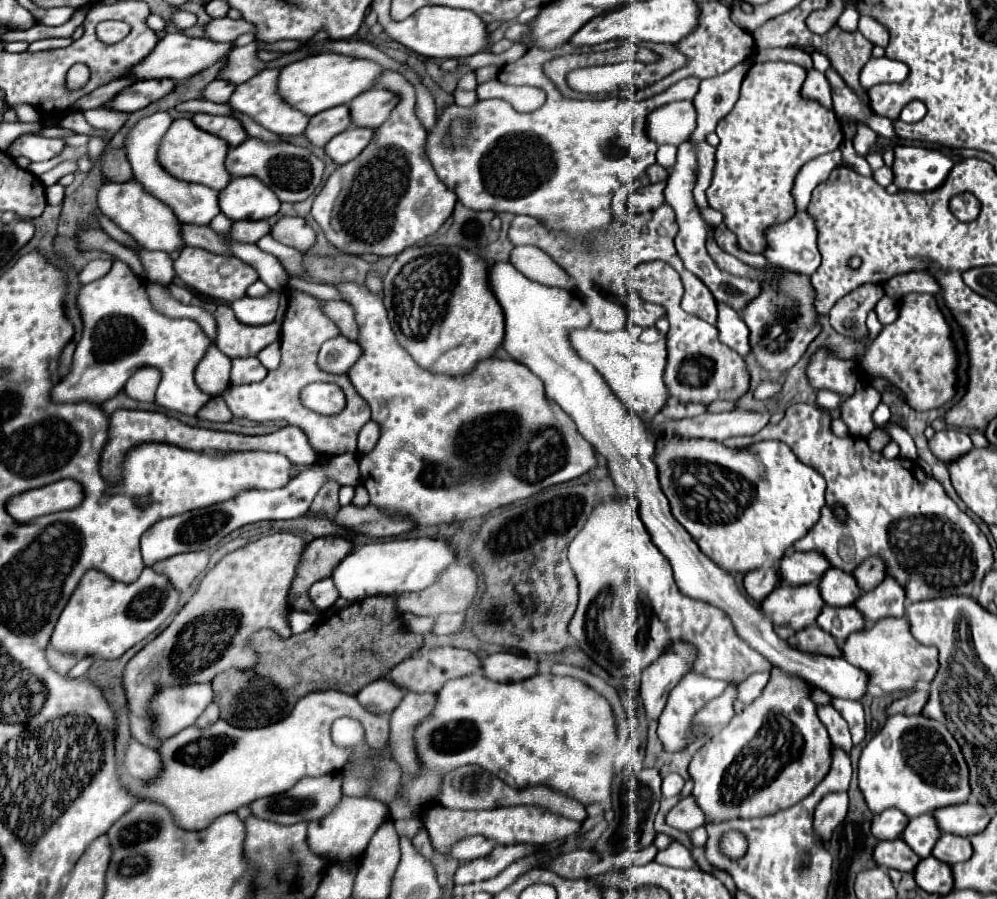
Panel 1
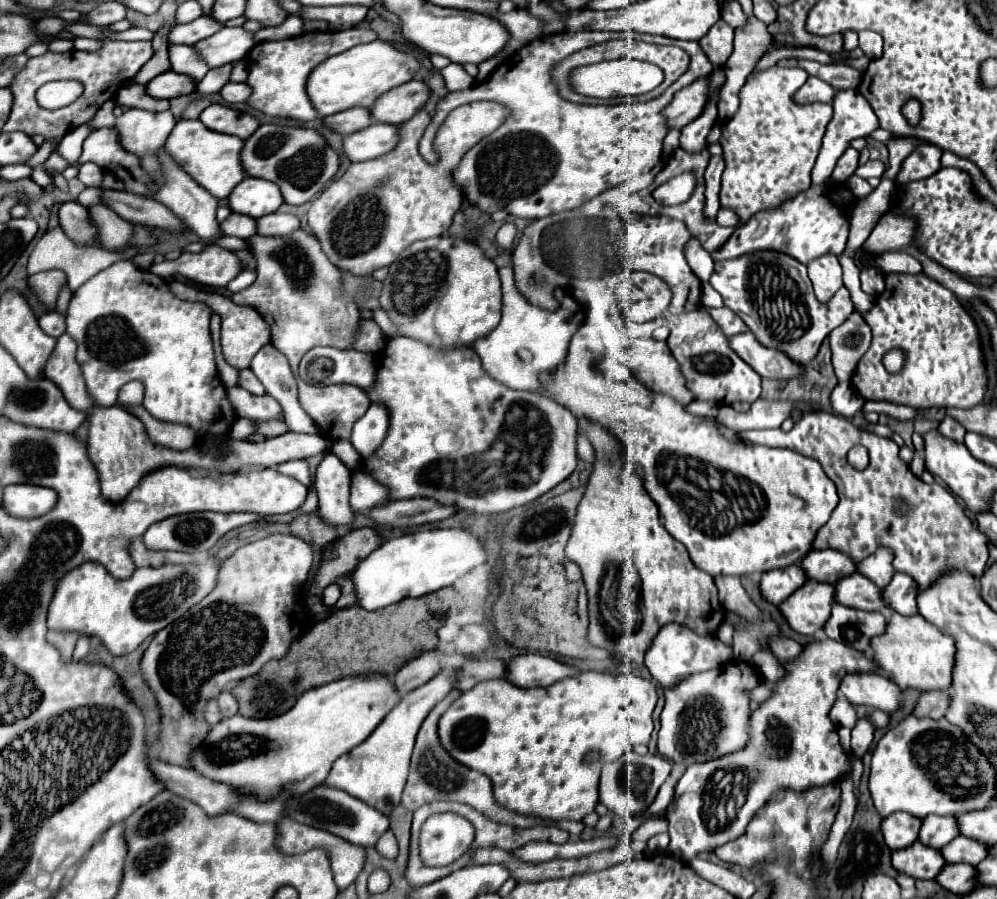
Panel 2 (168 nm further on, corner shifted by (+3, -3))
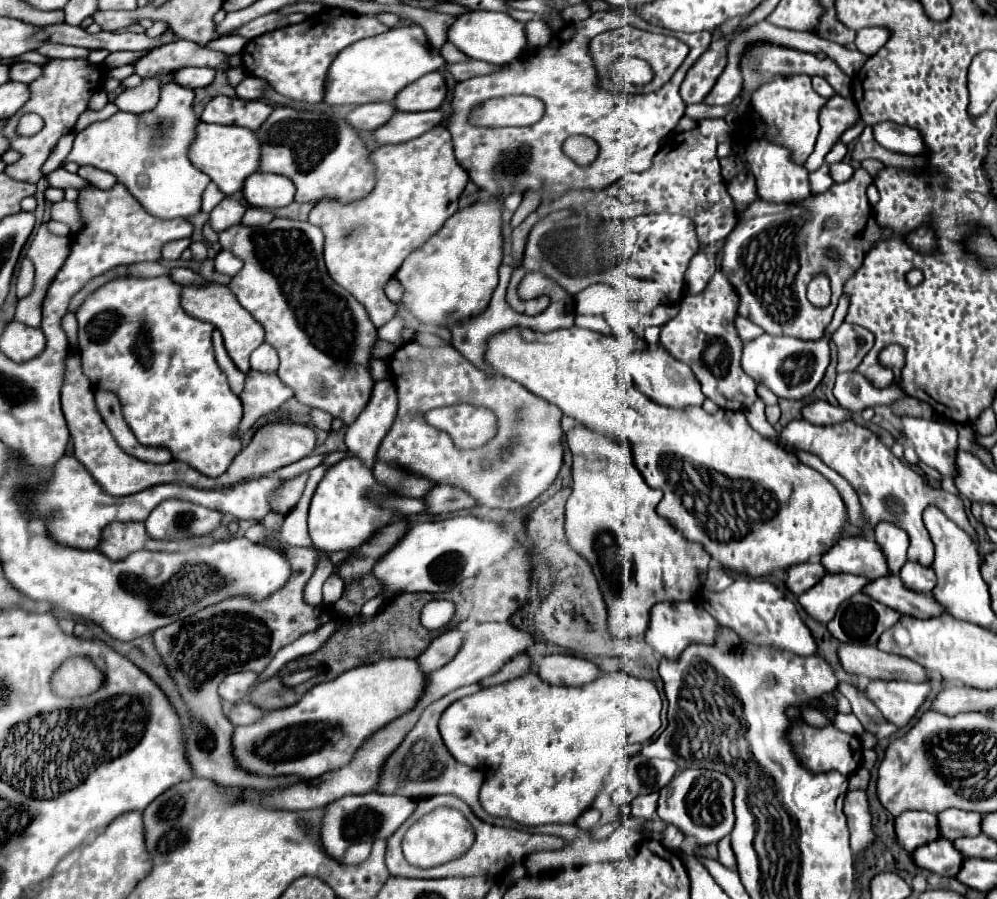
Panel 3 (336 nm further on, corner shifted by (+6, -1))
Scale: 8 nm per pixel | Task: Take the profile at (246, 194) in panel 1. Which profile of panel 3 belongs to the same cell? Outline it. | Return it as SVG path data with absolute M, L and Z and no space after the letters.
M253 173L245 179L243 185L243 197L251 207L261 207L261 209L285 207L293 201L293 195L295 187L283 175Z

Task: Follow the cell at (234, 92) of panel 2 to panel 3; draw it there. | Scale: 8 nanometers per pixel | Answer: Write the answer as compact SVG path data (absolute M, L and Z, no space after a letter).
M249 75L249 77L245 77L245 79L239 83L239 87L235 87L235 95L237 95L239 99L247 99L247 101L261 99L265 85L267 85L267 81Z

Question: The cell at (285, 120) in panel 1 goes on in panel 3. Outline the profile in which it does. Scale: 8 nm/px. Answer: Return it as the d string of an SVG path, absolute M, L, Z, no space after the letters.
M327 9L320 15L311 15L299 25L287 25L257 39L251 39L241 57L243 67L249 75L257 75L267 79L269 85L283 97L299 103L321 103L323 101L323 83L327 75L327 67L335 59L335 55L353 45L359 39L367 39L379 33L385 33L389 27L379 23L375 15L357 15L347 9Z

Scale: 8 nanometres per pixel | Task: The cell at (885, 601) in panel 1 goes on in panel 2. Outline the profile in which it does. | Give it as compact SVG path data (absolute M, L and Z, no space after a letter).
M896 573L888 587L882 589L884 601L890 605L890 609L898 611L900 615L914 615L918 613L916 597L920 593L916 581L906 573Z

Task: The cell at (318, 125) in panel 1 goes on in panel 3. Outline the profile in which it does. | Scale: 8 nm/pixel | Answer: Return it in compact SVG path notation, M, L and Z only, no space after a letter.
M367 103L355 107L345 119L355 127L357 131L373 131L389 121L389 117L395 113L391 103Z

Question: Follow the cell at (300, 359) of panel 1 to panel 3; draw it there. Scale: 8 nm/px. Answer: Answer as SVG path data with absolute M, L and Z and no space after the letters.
M273 219L263 227L235 225L219 233L223 249L243 259L243 269L231 279L229 289L235 293L239 303L265 327L265 343L277 349L281 365L279 379L293 389L293 397L307 405L327 411L345 425L351 425L369 401L373 379L369 375L371 345L377 339L377 329L371 323L367 309L343 287L339 287L327 273L323 263L323 233L319 227L307 221L295 219Z

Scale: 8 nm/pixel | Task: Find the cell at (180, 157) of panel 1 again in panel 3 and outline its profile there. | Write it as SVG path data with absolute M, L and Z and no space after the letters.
M203 121L197 123L195 139L191 141L189 159L193 167L207 173L211 181L219 187L223 195L233 195L243 189L243 181L259 169L259 141L251 129L235 127L235 125L207 125Z

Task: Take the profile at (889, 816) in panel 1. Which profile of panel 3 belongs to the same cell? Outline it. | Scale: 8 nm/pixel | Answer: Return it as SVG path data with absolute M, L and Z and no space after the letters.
M905 811L903 815L895 817L895 833L899 845L913 851L923 843L939 839L937 817L927 811Z

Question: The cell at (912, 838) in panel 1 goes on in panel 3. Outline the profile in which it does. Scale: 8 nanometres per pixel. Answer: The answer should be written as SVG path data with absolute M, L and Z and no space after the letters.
M947 809L937 815L939 819L939 833L943 839L959 839L959 837L973 837L979 835L981 815L973 811L961 809Z

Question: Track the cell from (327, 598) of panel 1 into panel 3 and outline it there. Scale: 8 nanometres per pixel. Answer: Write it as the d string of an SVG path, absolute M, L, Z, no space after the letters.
M329 575L323 585L323 603L333 605L343 595L343 581L339 575Z

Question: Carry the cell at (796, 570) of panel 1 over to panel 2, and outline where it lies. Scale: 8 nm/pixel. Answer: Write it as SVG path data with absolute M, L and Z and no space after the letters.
M838 549L810 551L808 557L804 557L802 567L806 569L806 575L810 579L822 583L836 583L842 577L848 577L858 571L856 563Z

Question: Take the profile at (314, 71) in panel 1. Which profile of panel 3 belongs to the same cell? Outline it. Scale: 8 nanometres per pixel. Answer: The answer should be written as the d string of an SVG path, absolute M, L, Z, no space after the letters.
M421 25L399 27L385 31L375 37L367 37L343 49L331 63L325 85L325 103L335 105L359 105L359 101L391 101L397 91L405 85L417 81L421 75L431 71L449 71L455 81L463 81L475 75L487 75L489 71L501 69L499 65L489 65L481 61L469 61L459 65L447 65L445 59L427 45Z

